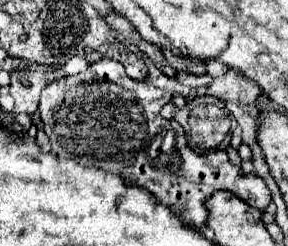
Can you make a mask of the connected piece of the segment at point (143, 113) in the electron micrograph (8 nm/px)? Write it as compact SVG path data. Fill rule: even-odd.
M103 57L83 73L51 81L41 93L39 111L55 155L117 173L145 187L153 195L159 195L159 201L181 215L191 227L199 229L207 223L205 201L219 189L235 193L251 207L265 209L271 203L271 191L261 177L255 173L245 175L239 165L229 163L227 151L197 155L189 149L183 127L173 119L167 121L161 117L159 111L171 97L169 91L127 77L119 61Z

